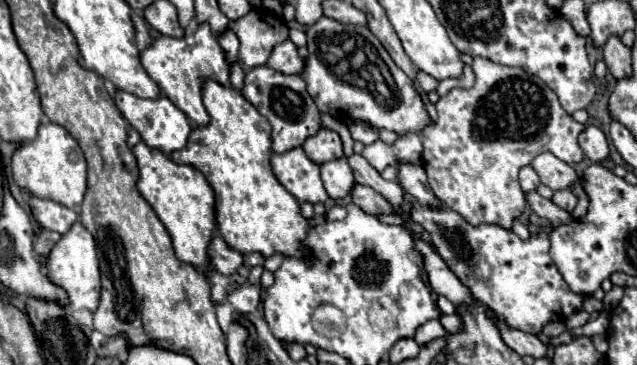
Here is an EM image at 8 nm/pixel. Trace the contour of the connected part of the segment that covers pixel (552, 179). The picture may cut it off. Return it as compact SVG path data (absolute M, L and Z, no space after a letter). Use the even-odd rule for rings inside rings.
M540 153L530 165L538 173L540 181L546 187L550 187L552 191L570 189L578 181L576 171L568 163L564 163L558 157L554 157L552 153Z

